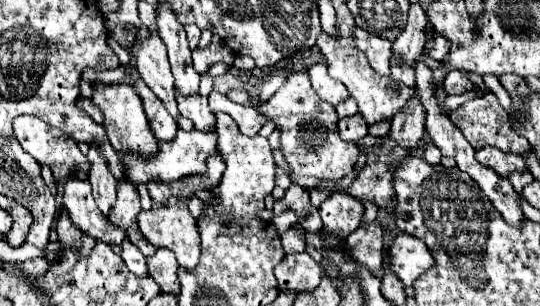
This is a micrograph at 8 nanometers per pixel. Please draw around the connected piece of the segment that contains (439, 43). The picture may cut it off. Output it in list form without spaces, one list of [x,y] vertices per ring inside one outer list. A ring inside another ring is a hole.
[[[436,34],[434,38],[436,38],[436,42],[434,42],[432,50],[428,50],[428,54],[430,54],[434,60],[444,60],[444,58],[448,56],[448,52],[450,52],[450,42],[448,42],[448,38],[444,38],[444,36],[440,36],[440,34]]]

